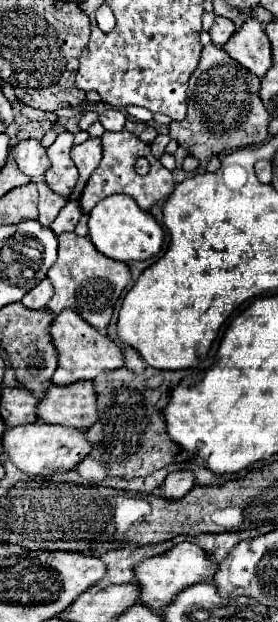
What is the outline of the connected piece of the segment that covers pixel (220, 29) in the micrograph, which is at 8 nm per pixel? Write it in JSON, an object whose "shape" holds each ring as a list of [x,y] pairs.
{"shape":[[[216,17],[216,19],[214,19],[214,25],[210,27],[212,43],[218,45],[218,47],[226,45],[226,41],[234,35],[234,31],[236,31],[236,25],[234,25],[230,19],[226,19],[226,17]]]}

